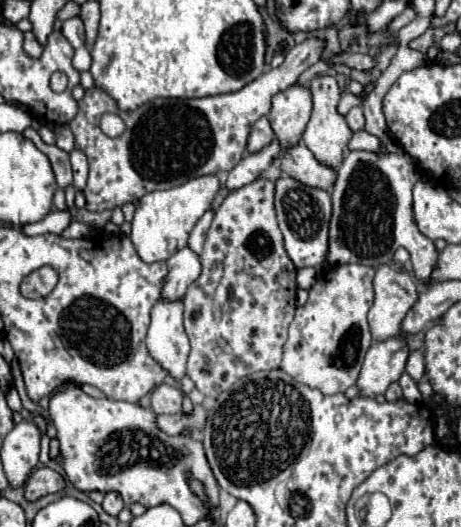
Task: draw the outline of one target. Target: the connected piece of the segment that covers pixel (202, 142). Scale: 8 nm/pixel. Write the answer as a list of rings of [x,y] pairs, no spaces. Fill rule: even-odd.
[[[316,37],[306,39],[304,43],[294,45],[286,53],[286,59],[284,59],[284,63],[280,67],[268,69],[266,73],[262,73],[258,79],[254,79],[252,83],[248,83],[240,91],[214,95],[214,97],[202,97],[202,99],[154,99],[150,103],[144,103],[142,107],[136,107],[134,111],[120,111],[118,105],[114,103],[114,99],[106,91],[102,91],[98,87],[86,89],[84,97],[78,101],[76,117],[68,123],[72,133],[74,133],[74,147],[80,149],[86,155],[88,167],[90,167],[88,185],[84,189],[86,209],[104,211],[104,209],[122,207],[124,203],[136,203],[142,195],[146,195],[150,191],[170,189],[170,187],[182,185],[182,183],[194,179],[194,177],[200,177],[200,175],[214,175],[214,173],[220,173],[220,171],[230,171],[246,153],[246,141],[248,141],[252,125],[262,115],[268,115],[272,97],[276,93],[288,89],[290,85],[294,85],[296,79],[310,65],[320,61],[322,47],[324,47],[324,43],[320,39],[316,39]],[[104,113],[118,113],[124,119],[126,131],[120,137],[110,139],[108,135],[104,135],[100,131],[100,115],[104,115]]]

